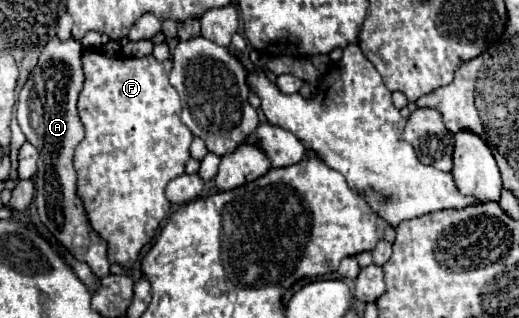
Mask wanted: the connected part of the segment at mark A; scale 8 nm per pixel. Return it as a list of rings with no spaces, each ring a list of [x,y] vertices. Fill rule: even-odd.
[[[52,38],[32,70],[34,82],[26,82],[18,94],[16,118],[26,140],[38,148],[40,162],[44,164],[44,180],[36,180],[36,208],[42,224],[76,260],[86,262],[94,276],[104,278],[110,268],[106,260],[106,242],[92,230],[84,216],[82,202],[76,196],[76,170],[72,166],[74,148],[84,138],[84,128],[76,112],[76,100],[84,82],[80,54],[82,44],[78,40],[60,42]]]

